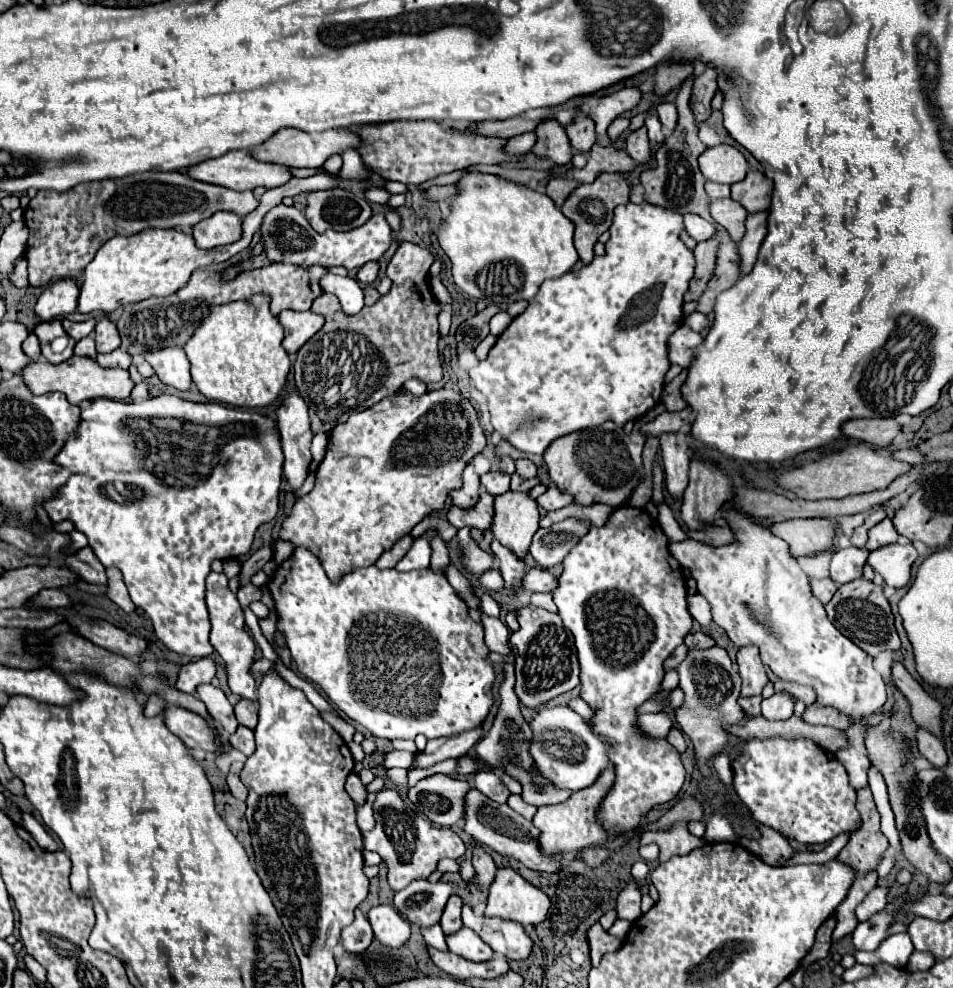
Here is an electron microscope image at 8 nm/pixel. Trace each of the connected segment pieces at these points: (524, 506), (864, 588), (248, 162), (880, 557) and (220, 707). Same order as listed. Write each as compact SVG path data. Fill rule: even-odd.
M508 491L506 495L496 497L494 509L494 539L498 539L506 547L512 547L512 551L516 551L516 555L522 555L520 559L524 559L536 529L540 529L536 499L522 491Z
M864 577L842 585L834 593L832 601L826 605L826 613L828 613L828 619L836 627L840 627L840 631L844 631L844 635L848 635L848 639L852 639L852 643L856 643L862 651L866 651L872 657L876 657L878 653L888 651L888 649L890 651L900 649L900 637L894 627L894 615L890 611L888 599L884 597L884 593L878 585L866 581Z
M228 151L222 157L208 159L208 161L202 161L198 165L188 167L186 175L190 179L210 183L210 185L228 187L228 189L234 189L234 191L248 191L248 189L256 189L260 185L266 187L266 189L272 189L272 187L280 187L280 185L284 185L286 181L292 179L288 167L276 167L274 163L260 163L260 161L252 159L250 151Z
M912 543L908 545L886 545L870 553L868 565L880 573L890 587L904 587L910 581L910 567L916 561L918 553Z
M208 683L208 685L200 685L200 687L198 687L198 695L200 695L202 703L206 705L208 713L212 715L212 719L214 719L226 733L234 733L236 727L238 727L238 721L236 721L236 717L234 717L232 705L230 705L230 701L226 699L224 691Z

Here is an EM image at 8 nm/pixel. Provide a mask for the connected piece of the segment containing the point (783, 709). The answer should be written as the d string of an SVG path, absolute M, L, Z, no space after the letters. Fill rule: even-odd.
M774 693L768 699L762 699L762 715L772 721L790 719L794 715L794 697L788 693Z

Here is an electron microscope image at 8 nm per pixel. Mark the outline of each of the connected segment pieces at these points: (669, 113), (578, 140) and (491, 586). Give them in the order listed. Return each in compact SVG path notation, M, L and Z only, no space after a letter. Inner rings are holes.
M660 103L656 111L658 111L658 117L660 117L660 121L662 121L664 127L668 127L668 129L676 127L678 113L676 113L676 105L674 103Z
M578 113L578 115L576 115L576 121L566 127L566 133L568 133L570 145L572 145L576 151L580 151L580 153L590 153L592 145L596 143L594 123L592 123L584 113Z
M492 569L492 571L482 573L480 585L484 589L488 589L488 591L500 591L500 589L504 589L504 579L502 579L502 575L500 575L498 569Z

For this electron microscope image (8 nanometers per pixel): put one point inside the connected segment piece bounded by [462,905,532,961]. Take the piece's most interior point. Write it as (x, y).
(507, 938)

